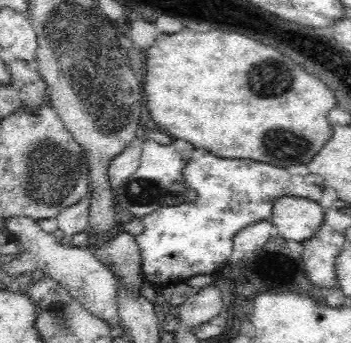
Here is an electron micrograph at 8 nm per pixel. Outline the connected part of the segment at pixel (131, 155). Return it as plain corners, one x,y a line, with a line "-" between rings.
135,137
119,156
115,156
109,161
107,178
109,178
110,188
113,190
112,193
126,183
128,177
131,177
131,174
139,167
143,145
144,138

